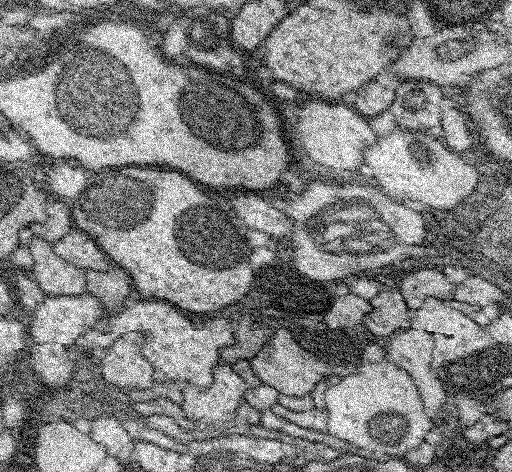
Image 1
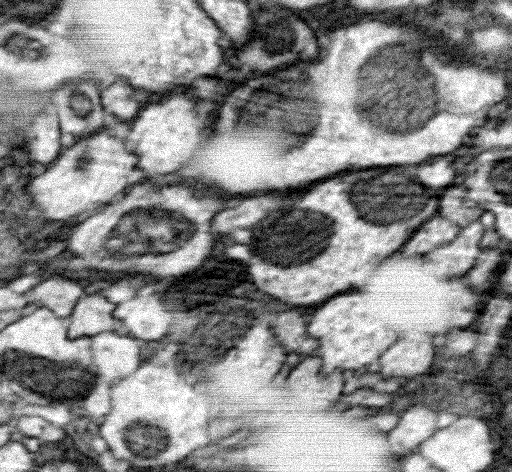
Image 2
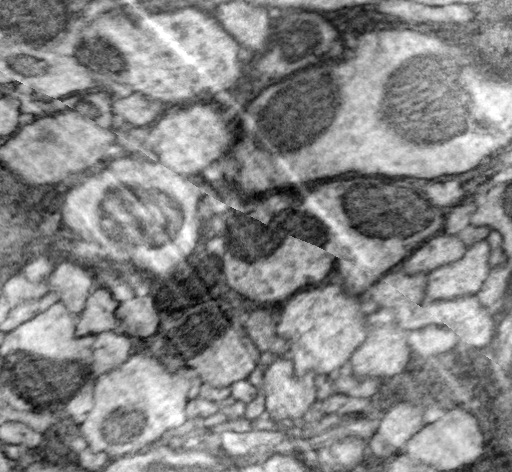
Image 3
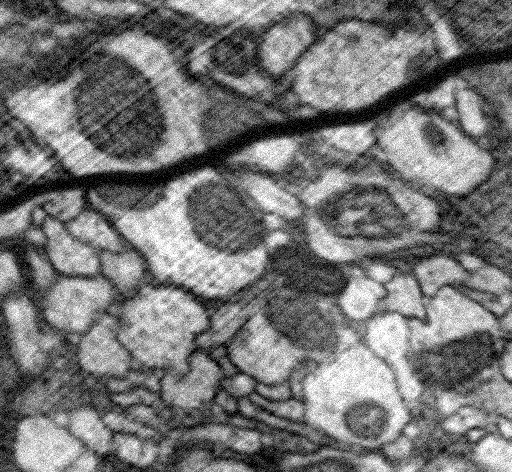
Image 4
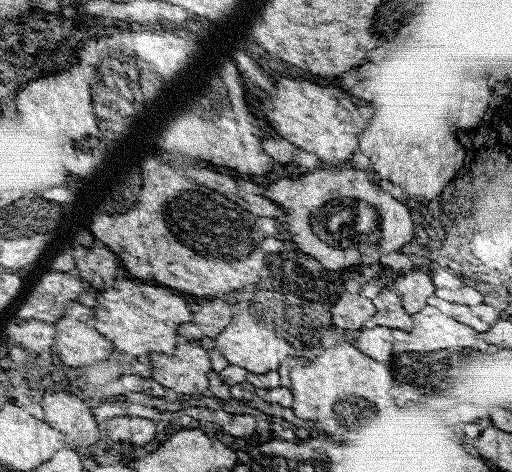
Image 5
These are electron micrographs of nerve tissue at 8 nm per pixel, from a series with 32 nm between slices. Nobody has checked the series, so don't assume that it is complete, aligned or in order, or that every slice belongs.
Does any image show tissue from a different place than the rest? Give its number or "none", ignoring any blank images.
none

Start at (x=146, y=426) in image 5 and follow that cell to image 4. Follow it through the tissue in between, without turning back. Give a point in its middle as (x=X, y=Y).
(x=137, y=453)

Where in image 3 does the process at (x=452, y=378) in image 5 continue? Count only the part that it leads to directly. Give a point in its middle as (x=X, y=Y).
(x=41, y=370)

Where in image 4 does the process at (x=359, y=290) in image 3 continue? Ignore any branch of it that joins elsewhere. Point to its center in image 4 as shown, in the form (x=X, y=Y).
(x=125, y=270)

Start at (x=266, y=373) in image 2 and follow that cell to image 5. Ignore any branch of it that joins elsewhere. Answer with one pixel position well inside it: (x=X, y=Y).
(x=248, y=344)

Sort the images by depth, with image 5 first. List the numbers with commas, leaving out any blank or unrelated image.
5, 3, 2, 4, 1

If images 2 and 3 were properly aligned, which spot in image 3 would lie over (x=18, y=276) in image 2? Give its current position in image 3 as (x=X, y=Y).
(x=27, y=260)

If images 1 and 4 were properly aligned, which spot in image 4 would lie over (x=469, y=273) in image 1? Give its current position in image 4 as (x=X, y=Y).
(x=485, y=261)

